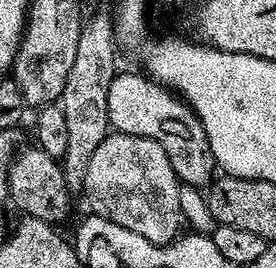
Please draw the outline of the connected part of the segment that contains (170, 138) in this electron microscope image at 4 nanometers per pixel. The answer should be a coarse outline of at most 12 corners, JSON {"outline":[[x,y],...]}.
{"outline":[[117,73],[113,131],[157,139],[186,188],[218,165],[201,118],[148,75]]}

